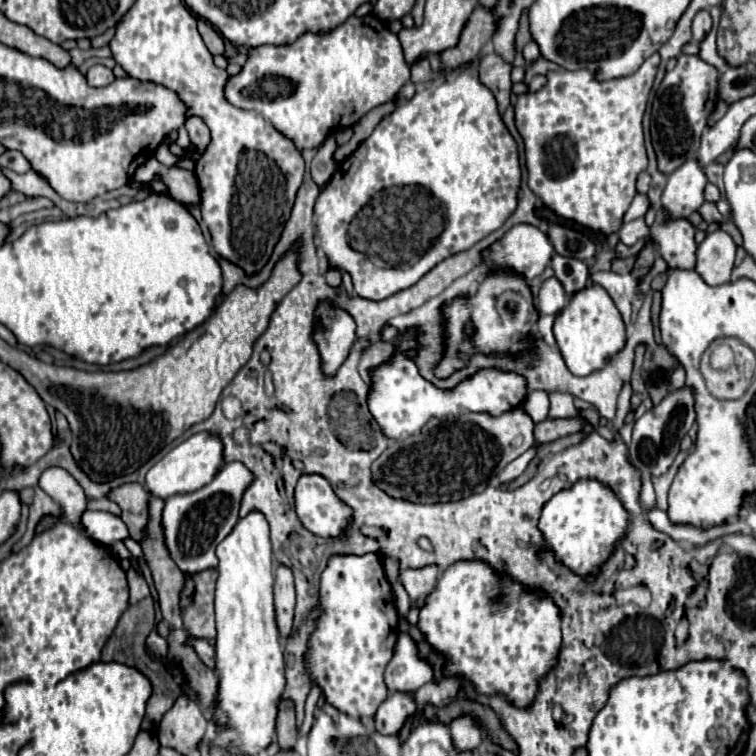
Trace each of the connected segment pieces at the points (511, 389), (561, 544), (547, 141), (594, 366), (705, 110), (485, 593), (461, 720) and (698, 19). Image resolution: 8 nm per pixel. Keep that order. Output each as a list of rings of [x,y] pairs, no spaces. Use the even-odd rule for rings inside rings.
[[[417,332],[401,336],[399,350],[391,358],[391,364],[383,364],[377,370],[373,370],[373,386],[369,390],[369,410],[391,440],[419,432],[425,426],[425,422],[433,416],[445,418],[449,414],[457,414],[461,408],[471,412],[503,414],[511,408],[517,408],[525,400],[525,380],[517,374],[507,374],[499,370],[481,370],[453,390],[439,390],[427,380],[423,380],[417,372],[415,362],[403,354],[405,350],[411,350],[415,346],[417,346]]]
[[[597,478],[577,480],[569,488],[553,494],[541,508],[539,530],[543,534],[543,544],[539,548],[539,558],[549,552],[555,562],[567,566],[587,584],[593,584],[603,564],[613,556],[615,546],[625,536],[629,524],[631,516],[611,486]]]
[[[653,54],[635,74],[625,78],[597,80],[595,72],[591,70],[549,72],[547,84],[541,90],[533,94],[521,94],[517,98],[515,122],[525,142],[529,188],[549,210],[603,234],[613,234],[621,228],[621,218],[637,194],[635,180],[639,172],[647,168],[641,118],[657,74],[657,66],[659,54]]]
[[[597,284],[587,286],[585,290],[581,290],[581,294],[577,294],[577,298],[569,300],[569,306],[561,314],[557,314],[553,332],[565,366],[575,376],[589,376],[601,370],[619,350],[623,350],[627,342],[625,324],[619,310],[613,306],[609,294],[605,294],[605,290]]]
[[[681,54],[677,66],[665,74],[651,112],[651,142],[657,154],[659,172],[665,176],[697,154],[701,134],[707,126],[707,116],[717,102],[717,78],[719,74],[711,64],[689,54]]]
[[[461,560],[445,570],[435,590],[427,596],[427,604],[419,612],[419,630],[435,650],[447,654],[445,674],[477,682],[481,694],[501,692],[513,698],[517,706],[525,706],[525,702],[537,694],[537,678],[545,676],[545,670],[553,668],[553,662],[557,662],[557,646],[561,646],[561,612],[545,594],[525,594],[521,586],[513,586],[509,578],[501,578],[501,574],[489,570],[485,562]],[[499,594],[501,600],[493,602],[493,610],[489,610],[489,598]]]
[[[459,716],[451,722],[451,734],[457,750],[473,750],[481,742],[481,726],[473,716]]]
[[[701,10],[701,12],[695,16],[693,26],[691,26],[693,38],[695,38],[697,42],[701,42],[701,40],[707,36],[707,32],[709,32],[709,30],[711,30],[711,16],[709,16],[709,12]]]

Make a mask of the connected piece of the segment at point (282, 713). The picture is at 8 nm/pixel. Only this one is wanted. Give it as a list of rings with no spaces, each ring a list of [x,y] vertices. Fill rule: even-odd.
[[[291,700],[279,702],[279,714],[277,714],[277,738],[281,750],[291,750],[293,744],[299,738],[299,728],[295,724],[295,706]]]

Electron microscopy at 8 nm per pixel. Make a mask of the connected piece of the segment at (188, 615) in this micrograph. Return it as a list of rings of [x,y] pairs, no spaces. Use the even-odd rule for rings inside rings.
[[[203,570],[191,574],[185,580],[181,592],[181,612],[187,634],[195,638],[215,638],[215,614],[213,592],[217,582],[217,570]]]

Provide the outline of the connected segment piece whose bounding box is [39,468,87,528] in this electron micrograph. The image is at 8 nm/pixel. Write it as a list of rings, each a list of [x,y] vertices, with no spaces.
[[[49,468],[41,474],[39,488],[43,488],[63,510],[69,522],[81,528],[81,516],[87,512],[87,498],[75,478],[61,468]]]

